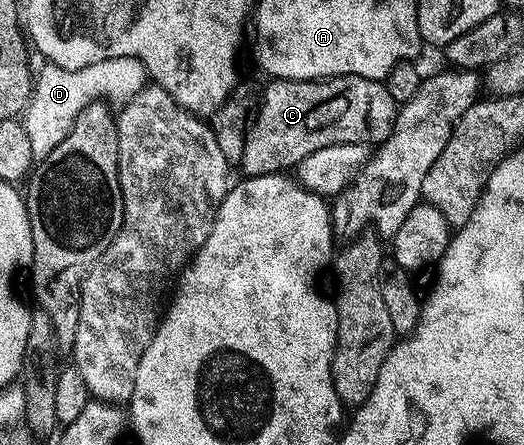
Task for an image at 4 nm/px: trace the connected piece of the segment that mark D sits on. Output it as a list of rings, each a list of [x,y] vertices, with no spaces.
[[[109,58],[79,70],[65,70],[51,62],[42,64],[39,70],[37,67],[34,92],[20,118],[32,144],[32,156],[36,160],[48,157],[52,148],[56,148],[56,144],[68,136],[76,116],[80,116],[88,104],[105,99],[105,94],[115,94],[119,103],[125,104],[132,96],[139,94],[147,82],[146,66],[138,58]]]

